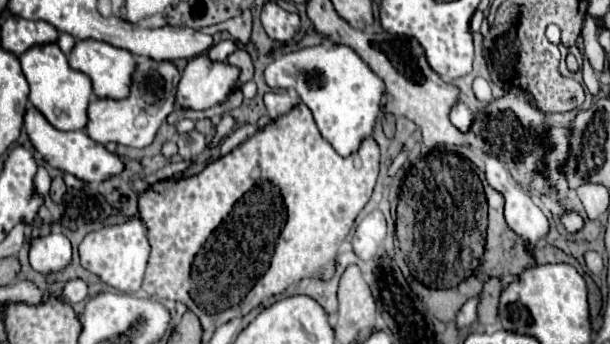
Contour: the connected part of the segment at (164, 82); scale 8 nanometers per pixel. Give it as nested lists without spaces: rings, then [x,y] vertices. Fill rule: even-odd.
[[[138,57],[138,67],[132,77],[132,93],[126,99],[92,99],[88,107],[88,123],[84,131],[96,143],[120,143],[128,147],[146,147],[152,143],[158,127],[166,121],[168,113],[174,109],[176,87],[180,81],[180,71],[170,63],[156,63],[150,57]]]

